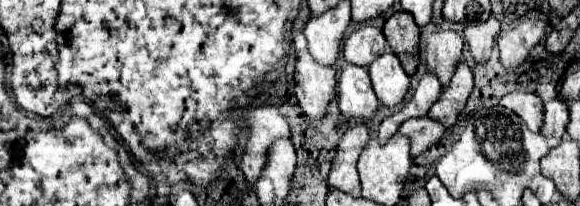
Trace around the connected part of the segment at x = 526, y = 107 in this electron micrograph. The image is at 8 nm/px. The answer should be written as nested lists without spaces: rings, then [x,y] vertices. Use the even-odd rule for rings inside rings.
[[[512,91],[506,93],[500,99],[500,105],[504,105],[506,109],[514,111],[516,115],[520,115],[524,119],[524,123],[532,129],[532,131],[540,131],[542,125],[542,99],[536,93],[526,93],[526,91]]]

